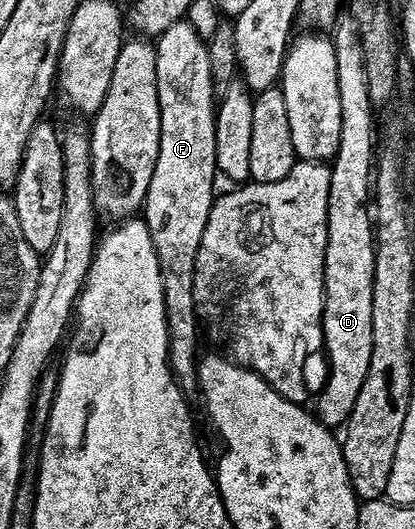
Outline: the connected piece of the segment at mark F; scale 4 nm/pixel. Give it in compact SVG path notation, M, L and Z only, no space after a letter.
M187 19L171 23L167 31L163 31L156 38L155 48L155 79L159 91L159 111L161 112L161 134L159 135L159 159L155 159L155 171L151 171L151 187L147 187L145 204L143 206L143 220L147 231L151 231L151 243L155 247L155 259L159 259L159 275L163 275L163 303L168 307L186 305L192 307L195 303L195 255L199 255L199 239L203 239L203 227L207 227L209 212L215 200L213 180L218 180L217 160L215 159L215 98L211 83L211 63L209 62L209 46L199 35L195 35L195 27Z

